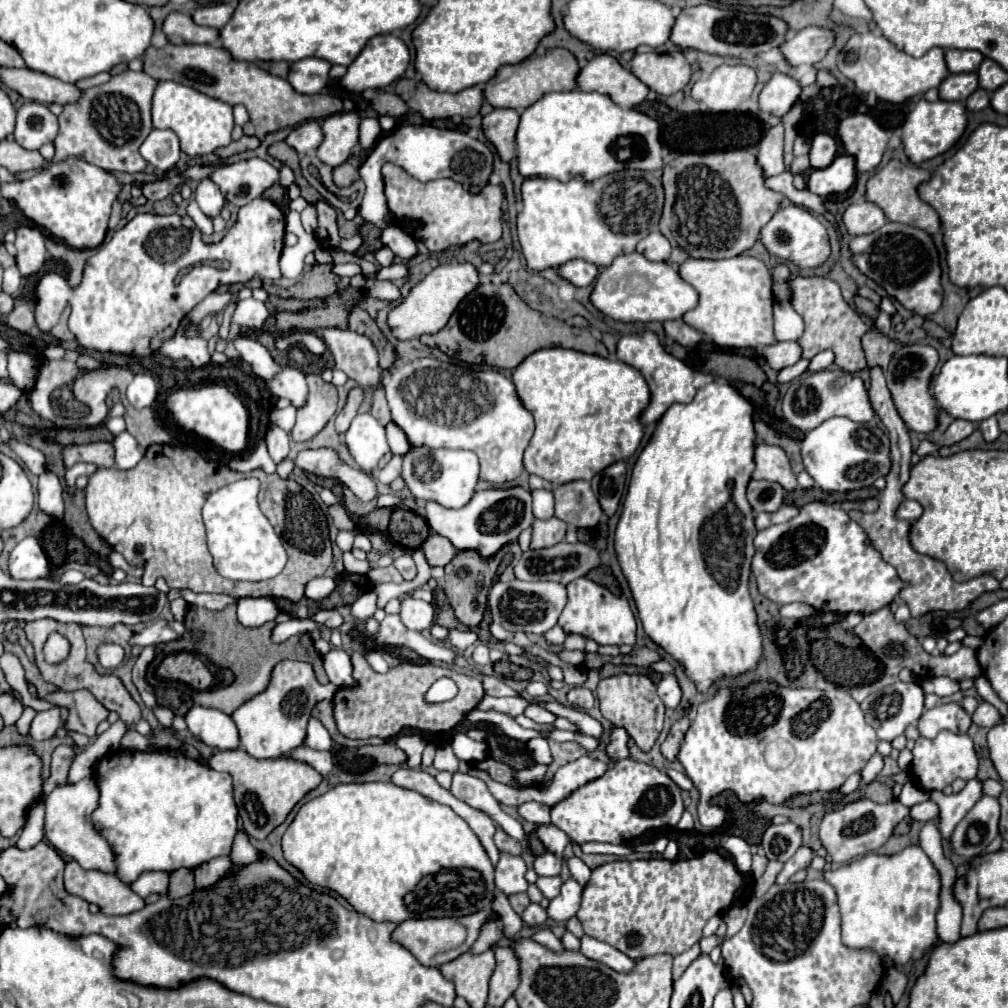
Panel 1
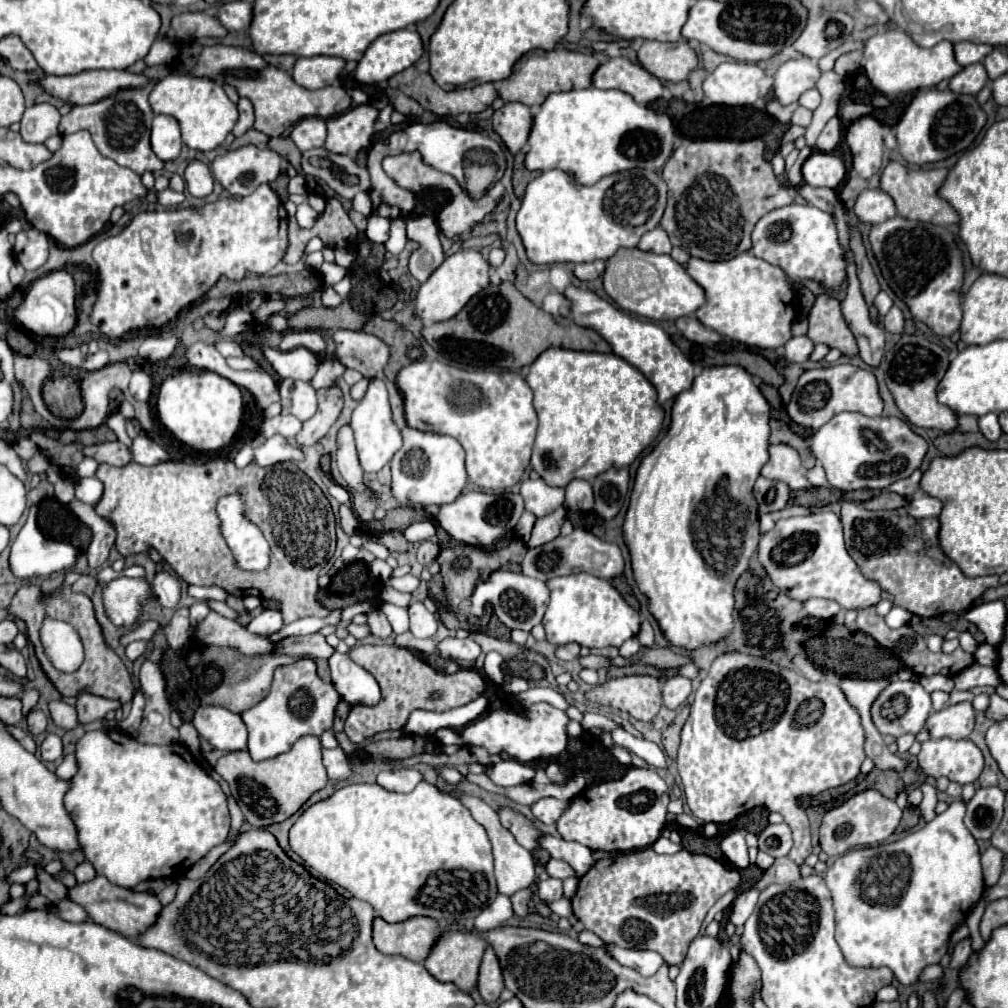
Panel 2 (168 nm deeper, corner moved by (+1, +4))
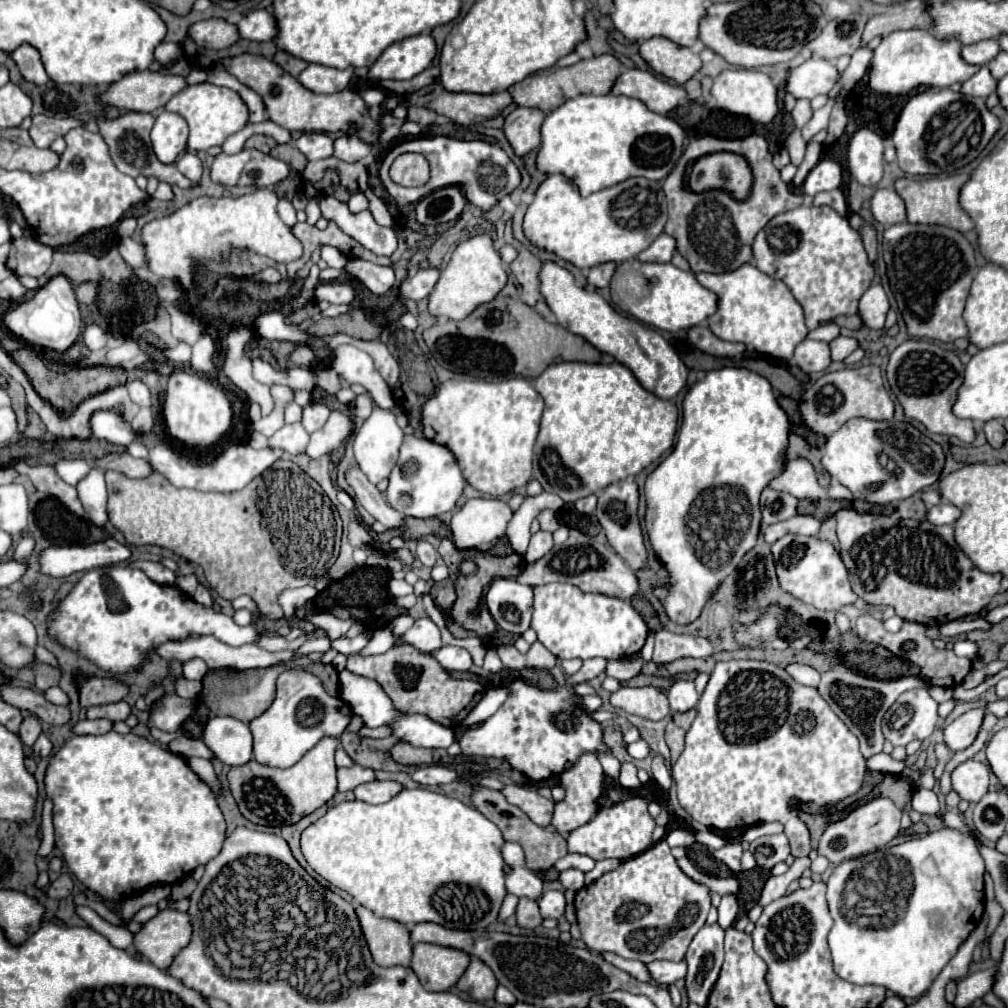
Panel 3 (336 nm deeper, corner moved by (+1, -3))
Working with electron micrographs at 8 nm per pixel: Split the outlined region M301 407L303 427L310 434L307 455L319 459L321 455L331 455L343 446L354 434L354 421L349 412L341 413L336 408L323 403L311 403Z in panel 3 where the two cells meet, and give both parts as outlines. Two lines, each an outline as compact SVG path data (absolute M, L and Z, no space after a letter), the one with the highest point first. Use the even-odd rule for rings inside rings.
M313 400L307 401L306 406L301 407L301 420L303 427L307 433L312 434L318 429L325 426L326 421L330 419L333 407L327 407L323 403L311 403Z
M333 408L330 419L323 428L310 434L307 455L319 459L321 455L331 455L333 451L343 446L354 434L354 421L349 412L337 411Z

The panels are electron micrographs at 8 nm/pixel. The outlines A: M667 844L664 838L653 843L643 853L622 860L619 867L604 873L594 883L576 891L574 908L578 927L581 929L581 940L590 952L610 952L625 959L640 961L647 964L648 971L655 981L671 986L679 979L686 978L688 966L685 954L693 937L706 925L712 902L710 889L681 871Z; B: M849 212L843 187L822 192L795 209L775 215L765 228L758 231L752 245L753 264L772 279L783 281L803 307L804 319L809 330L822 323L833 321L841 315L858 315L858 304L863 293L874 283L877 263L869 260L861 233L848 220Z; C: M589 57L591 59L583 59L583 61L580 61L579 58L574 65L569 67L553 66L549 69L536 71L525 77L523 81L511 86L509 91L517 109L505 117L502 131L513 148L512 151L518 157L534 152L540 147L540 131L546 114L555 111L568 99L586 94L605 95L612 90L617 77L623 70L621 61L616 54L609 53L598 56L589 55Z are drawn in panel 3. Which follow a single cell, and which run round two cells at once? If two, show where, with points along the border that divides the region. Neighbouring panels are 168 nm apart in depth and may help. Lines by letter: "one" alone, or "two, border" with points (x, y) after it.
A: two, border (684, 960), (659, 959), (647, 964)
B: two, border (809, 202), (816, 205), (828, 204), (841, 215), (848, 216)
C: two, border (517, 106), (540, 108), (546, 113)

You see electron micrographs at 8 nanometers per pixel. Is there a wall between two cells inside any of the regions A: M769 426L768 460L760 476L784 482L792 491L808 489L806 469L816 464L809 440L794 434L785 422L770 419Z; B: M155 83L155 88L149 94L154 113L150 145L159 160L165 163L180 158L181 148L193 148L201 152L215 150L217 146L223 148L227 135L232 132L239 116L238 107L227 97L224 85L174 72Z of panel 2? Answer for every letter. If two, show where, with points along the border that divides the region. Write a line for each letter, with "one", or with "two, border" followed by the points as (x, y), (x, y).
A: two, border (770, 444), (786, 443), (790, 445), (798, 454), (800, 463), (806, 468)
B: two, border (154, 115), (164, 113), (170, 115), (176, 121), (185, 147)

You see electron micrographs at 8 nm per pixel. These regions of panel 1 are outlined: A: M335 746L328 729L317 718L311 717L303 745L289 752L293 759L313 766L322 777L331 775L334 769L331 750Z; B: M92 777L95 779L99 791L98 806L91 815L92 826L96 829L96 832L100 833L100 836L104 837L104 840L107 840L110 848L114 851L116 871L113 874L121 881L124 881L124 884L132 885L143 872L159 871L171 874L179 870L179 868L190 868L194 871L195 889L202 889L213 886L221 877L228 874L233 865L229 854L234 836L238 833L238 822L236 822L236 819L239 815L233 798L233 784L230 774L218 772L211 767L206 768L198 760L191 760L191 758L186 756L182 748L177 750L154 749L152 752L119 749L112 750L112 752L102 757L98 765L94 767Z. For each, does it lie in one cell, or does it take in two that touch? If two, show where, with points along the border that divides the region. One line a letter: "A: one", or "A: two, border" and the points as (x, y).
A: two, border (303, 745), (305, 744), (318, 750), (330, 751)
B: two, border (228, 855), (214, 857), (198, 865), (193, 870)

